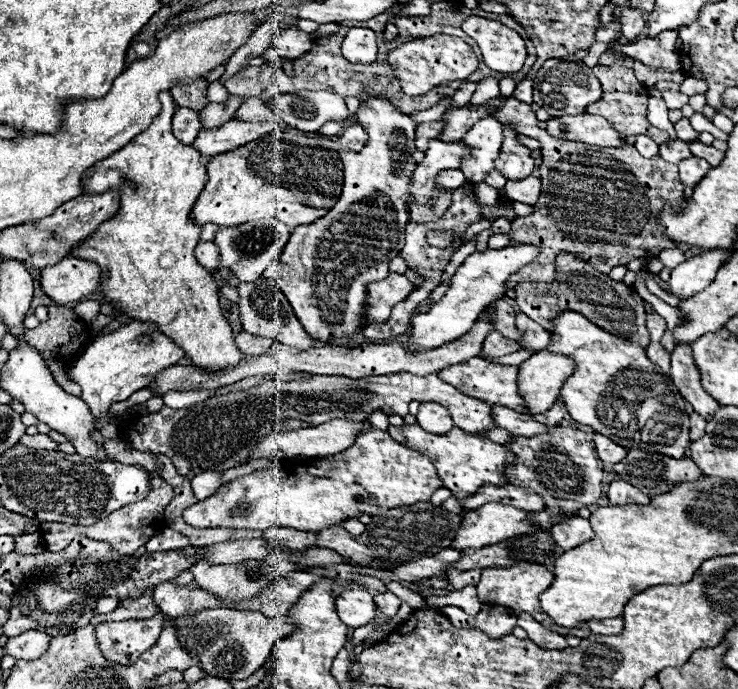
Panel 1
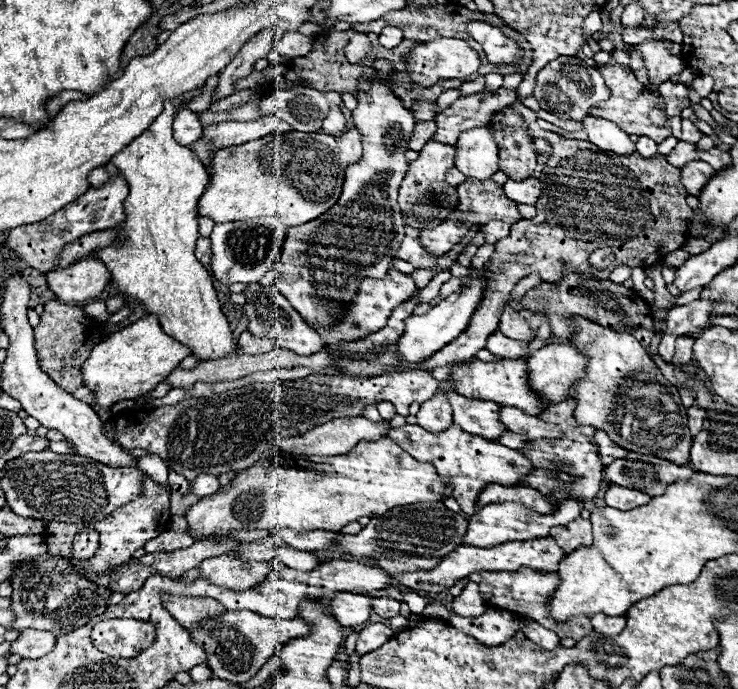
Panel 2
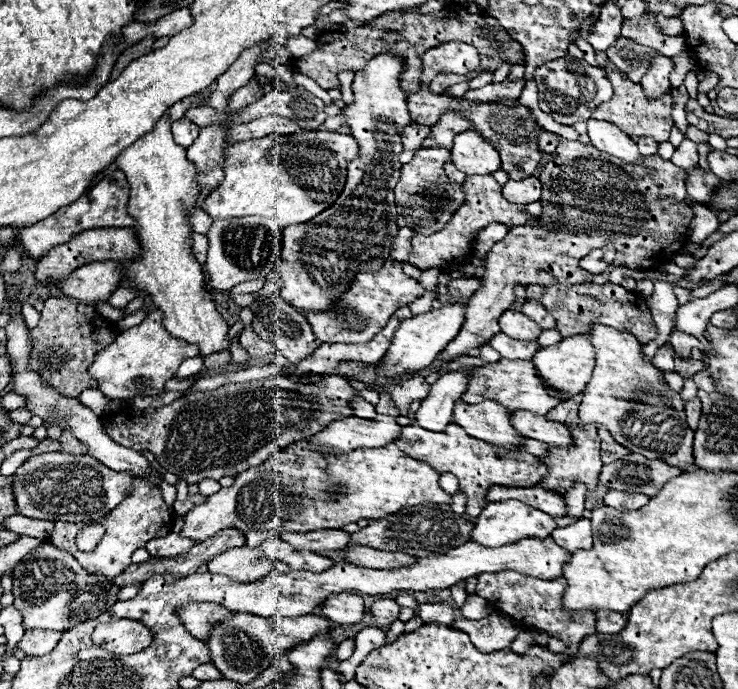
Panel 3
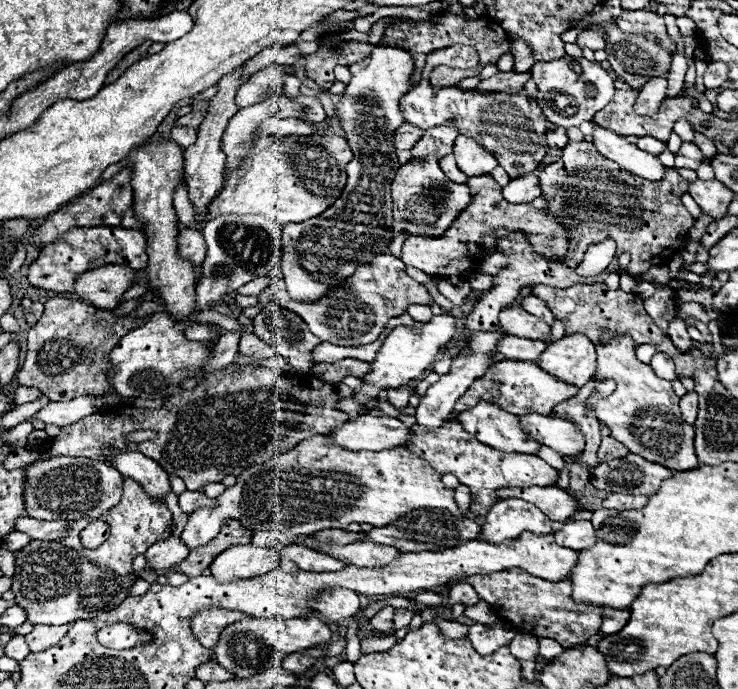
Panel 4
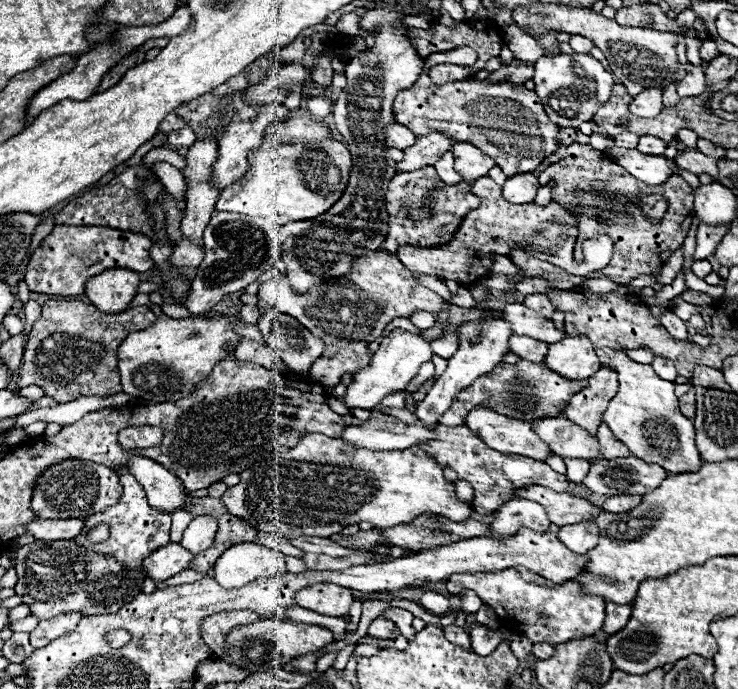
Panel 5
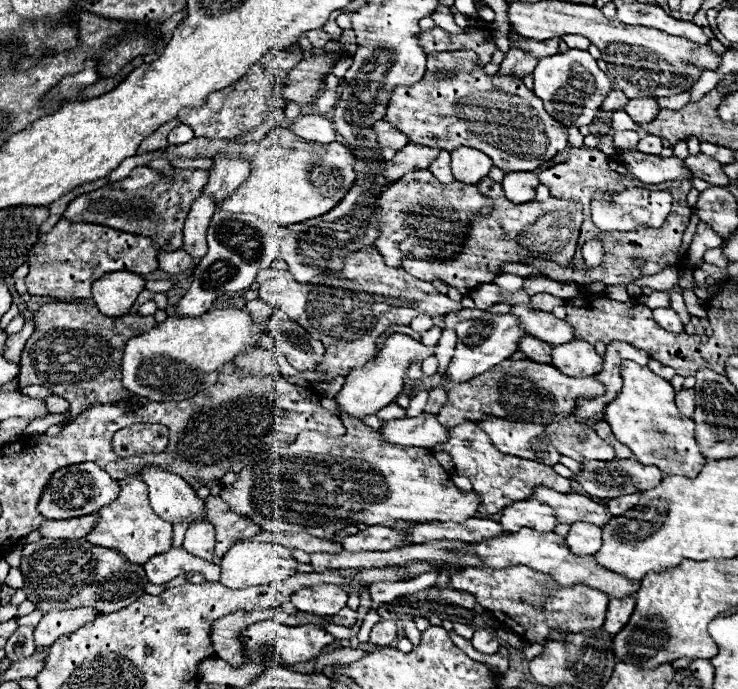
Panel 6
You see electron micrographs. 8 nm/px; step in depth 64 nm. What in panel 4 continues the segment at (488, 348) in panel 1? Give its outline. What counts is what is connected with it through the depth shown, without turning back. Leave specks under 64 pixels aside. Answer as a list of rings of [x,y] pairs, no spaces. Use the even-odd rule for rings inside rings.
[[[504,336],[498,342],[498,352],[502,352],[510,360],[522,360],[522,362],[536,362],[544,352],[544,348],[546,344],[542,340],[528,340],[518,336]]]

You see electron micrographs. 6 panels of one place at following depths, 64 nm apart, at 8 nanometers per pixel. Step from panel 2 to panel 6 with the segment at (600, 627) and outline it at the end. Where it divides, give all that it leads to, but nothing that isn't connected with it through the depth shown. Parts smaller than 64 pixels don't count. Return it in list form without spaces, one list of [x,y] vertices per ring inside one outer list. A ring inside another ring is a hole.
[[[612,598],[608,604],[604,630],[608,630],[610,634],[618,634],[630,620],[632,612],[634,612],[634,598]]]

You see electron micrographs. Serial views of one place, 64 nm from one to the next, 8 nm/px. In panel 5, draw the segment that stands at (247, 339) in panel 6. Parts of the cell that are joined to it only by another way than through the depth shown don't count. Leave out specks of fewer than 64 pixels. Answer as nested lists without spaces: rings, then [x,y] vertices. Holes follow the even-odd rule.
[[[160,314],[146,330],[132,332],[118,346],[118,372],[122,392],[144,398],[152,404],[170,402],[188,396],[198,382],[210,376],[212,368],[226,356],[224,342],[240,342],[232,330],[232,322],[242,322],[238,316],[222,318],[170,318]],[[192,334],[198,334],[192,338]]]

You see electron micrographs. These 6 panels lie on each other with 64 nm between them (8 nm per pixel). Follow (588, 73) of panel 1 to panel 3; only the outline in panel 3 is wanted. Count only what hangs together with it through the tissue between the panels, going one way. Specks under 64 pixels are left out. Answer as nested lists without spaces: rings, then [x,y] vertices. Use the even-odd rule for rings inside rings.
[[[572,56],[558,58],[538,66],[534,78],[538,84],[540,108],[560,124],[574,124],[574,122],[588,120],[592,116],[592,110],[598,104],[608,102],[614,94],[602,68],[590,66],[586,60],[572,58]]]

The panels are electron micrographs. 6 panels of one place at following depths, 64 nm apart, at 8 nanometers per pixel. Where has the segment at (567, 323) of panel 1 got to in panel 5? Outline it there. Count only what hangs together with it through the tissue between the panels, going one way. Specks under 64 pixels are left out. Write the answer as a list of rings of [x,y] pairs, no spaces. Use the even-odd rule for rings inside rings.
[[[604,347],[596,350],[596,354],[602,366],[618,372],[620,390],[604,412],[604,422],[610,426],[614,436],[630,448],[632,456],[642,458],[644,462],[660,464],[672,474],[696,472],[702,466],[702,460],[694,446],[694,424],[678,410],[674,382],[662,380],[650,364],[644,366],[634,362],[622,348]]]

